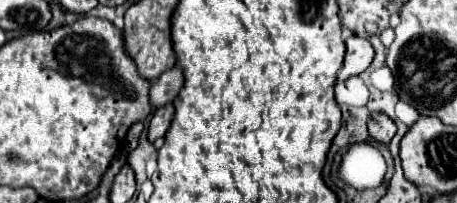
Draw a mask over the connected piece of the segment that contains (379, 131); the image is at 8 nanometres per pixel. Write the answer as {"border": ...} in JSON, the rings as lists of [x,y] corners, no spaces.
{"border":[[[378,115],[376,119],[370,119],[368,123],[368,133],[374,141],[382,143],[382,145],[388,145],[390,139],[396,135],[396,125],[390,117],[386,115]]]}

